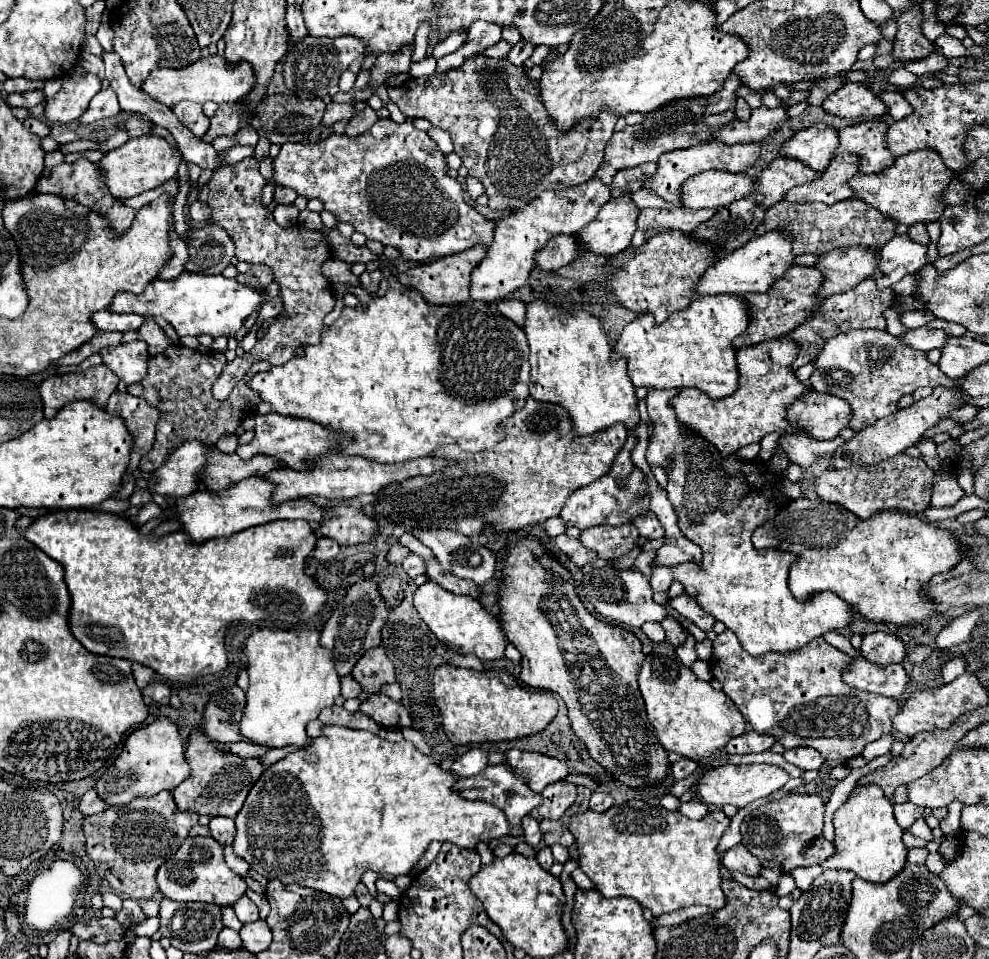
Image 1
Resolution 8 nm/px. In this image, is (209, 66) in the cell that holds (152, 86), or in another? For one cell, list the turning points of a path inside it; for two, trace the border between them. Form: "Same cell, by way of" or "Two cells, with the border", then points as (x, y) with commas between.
Same cell, by way of (182, 80)

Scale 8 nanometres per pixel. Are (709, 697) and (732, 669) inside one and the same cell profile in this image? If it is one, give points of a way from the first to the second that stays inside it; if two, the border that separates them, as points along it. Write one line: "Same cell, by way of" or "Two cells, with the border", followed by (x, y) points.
Two cells, with the border (722, 690), (734, 702), (734, 705), (740, 710), (740, 713), (744, 716), (744, 719), (749, 723), (750, 729)

